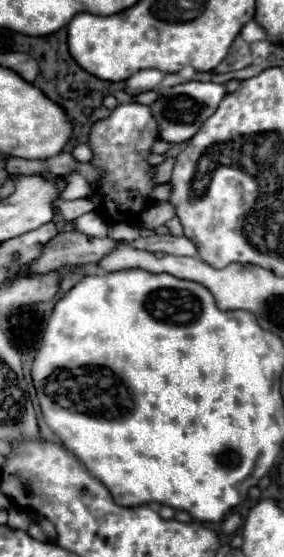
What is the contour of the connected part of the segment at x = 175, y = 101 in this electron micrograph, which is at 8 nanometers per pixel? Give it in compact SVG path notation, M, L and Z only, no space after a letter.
M184 82L184 84L176 84L172 88L160 88L158 90L158 98L152 102L152 116L158 124L158 136L164 142L172 142L172 144L180 144L190 140L198 128L204 124L204 120L208 120L220 100L226 96L226 86L224 84L216 84L216 82Z

